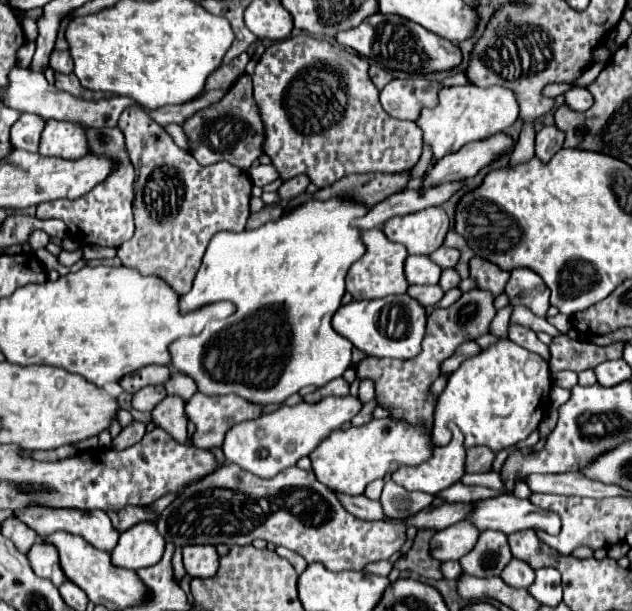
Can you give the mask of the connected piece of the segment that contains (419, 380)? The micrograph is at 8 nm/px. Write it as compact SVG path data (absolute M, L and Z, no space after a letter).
M470 290L464 292L460 300L456 300L450 308L436 308L428 316L426 338L422 340L422 352L412 360L390 360L376 362L374 356L366 356L356 366L358 380L372 380L376 388L376 402L384 410L390 412L388 418L404 420L412 426L426 426L428 430L434 424L434 402L438 396L432 396L430 386L440 376L442 362L454 354L454 350L468 340L476 340L482 334L490 332L490 322L496 316L494 296L486 290Z

